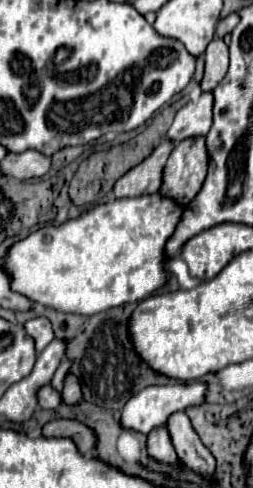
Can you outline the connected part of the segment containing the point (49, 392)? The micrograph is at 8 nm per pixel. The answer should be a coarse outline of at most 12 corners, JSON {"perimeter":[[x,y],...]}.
{"perimeter":[[52,385],[36,393],[42,409],[56,409],[60,395]]}

